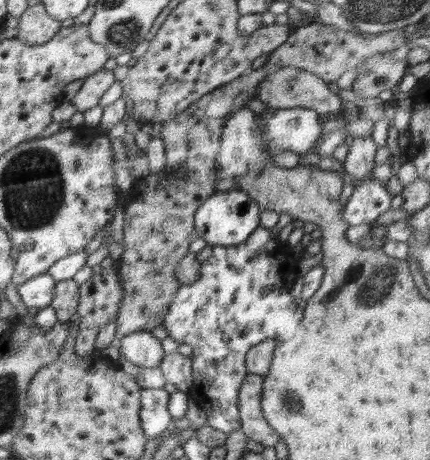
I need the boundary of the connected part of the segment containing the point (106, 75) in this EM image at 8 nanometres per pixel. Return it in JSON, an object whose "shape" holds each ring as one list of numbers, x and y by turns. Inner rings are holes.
{"shape":[[99,70,97,73,86,77,79,91,70,101,79,112,87,111,92,107,99,106,101,96,116,82,114,72,111,70]]}

